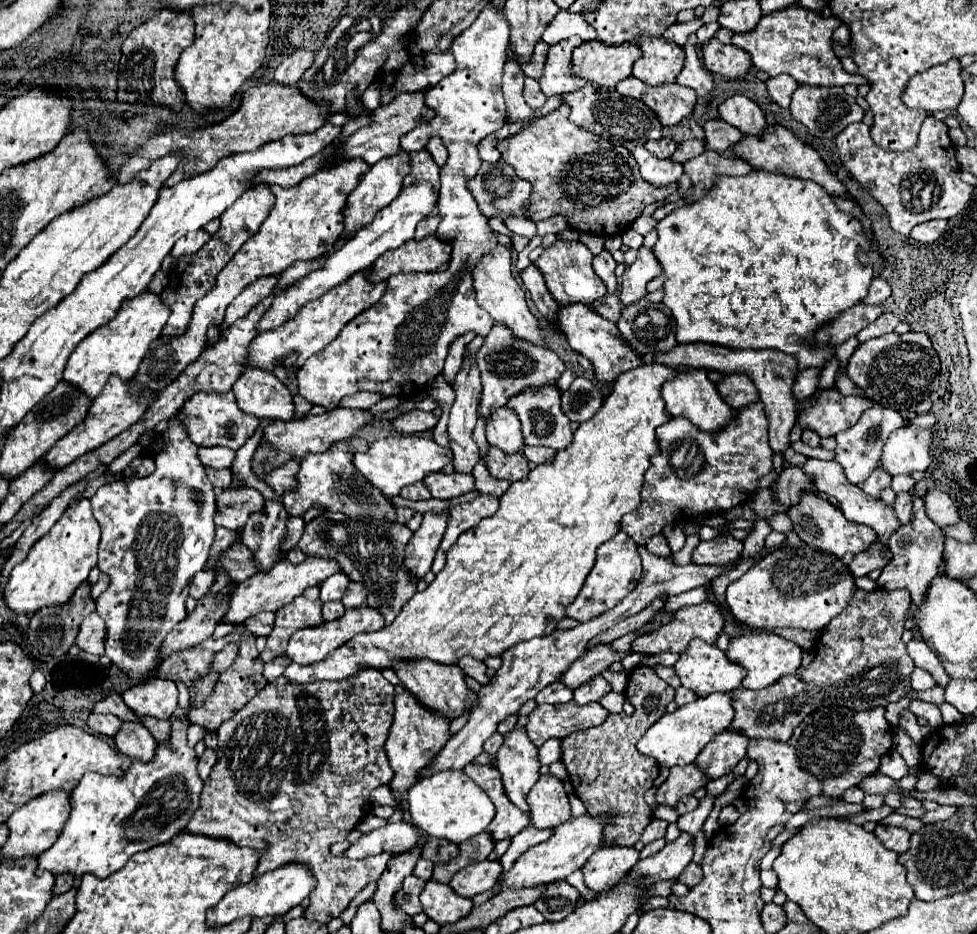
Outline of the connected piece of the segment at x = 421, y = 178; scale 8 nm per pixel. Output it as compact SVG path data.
M428 150L412 152L412 170L404 178L402 188L408 188L408 186L420 184L420 182L430 182L434 186L434 190L438 190L438 186L440 186L438 174L440 174L440 168L436 166L436 162L432 162L432 156L428 154Z

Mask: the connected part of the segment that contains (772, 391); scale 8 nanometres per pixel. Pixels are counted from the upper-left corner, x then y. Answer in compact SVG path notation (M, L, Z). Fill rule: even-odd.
M694 342L694 344L680 344L676 350L670 350L670 354L656 354L654 362L674 366L674 368L706 368L716 370L722 374L748 374L756 388L760 390L760 400L764 402L764 412L768 418L768 432L774 452L784 452L790 446L790 430L796 424L796 408L798 400L792 394L792 386L798 376L798 360L792 354L776 352L776 350L736 350L728 346L716 346L706 342ZM774 356L780 360L780 366L772 368L768 358Z

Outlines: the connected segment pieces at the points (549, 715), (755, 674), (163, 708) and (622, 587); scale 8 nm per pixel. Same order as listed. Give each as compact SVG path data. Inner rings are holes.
M574 700L566 702L566 704L540 704L534 708L534 712L530 712L528 716L528 724L526 724L526 734L532 740L534 746L542 746L548 738L566 738L568 734L576 732L576 730L586 730L592 726L602 724L608 718L608 710L600 704L600 702L590 702L590 704L576 704Z
M710 582L704 584L704 590L706 590L706 594L708 594L708 602L716 604L716 606L722 610L724 618L726 618L726 620L732 620L732 622L736 624L736 634L730 638L726 656L728 656L732 662L736 662L736 664L740 664L740 666L744 666L744 668L748 670L746 678L742 680L742 686L744 686L744 688L748 688L748 690L762 690L762 688L770 686L770 682L776 682L780 676L792 674L792 672L798 670L804 650L802 650L796 642L792 642L792 640L788 640L788 638L782 638L782 636L778 636L778 634L772 634L772 632L758 632L756 628L750 628L750 626L746 626L746 624L736 622L734 616L732 616L728 610L724 610L722 604L718 602L718 598L716 598L716 594L714 594Z
M158 676L146 678L122 694L124 702L136 712L136 716L154 716L168 720L178 706L178 690L172 680Z
M620 530L612 540L604 542L596 550L596 564L588 574L586 584L576 596L576 600L566 608L566 616L578 622L588 622L590 618L600 616L602 612L614 608L622 598L626 598L636 588L640 578L642 578L642 560L638 554L638 544L624 530Z

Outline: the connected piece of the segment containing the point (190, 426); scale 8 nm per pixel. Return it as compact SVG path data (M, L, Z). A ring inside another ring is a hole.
M200 392L200 394L194 394L192 398L188 398L184 402L184 406L178 414L180 414L178 418L184 424L190 440L196 446L226 446L226 448L238 450L240 446L244 446L244 442L254 434L256 426L260 424L260 420L256 416L250 416L238 408L232 392L224 392L224 394Z

